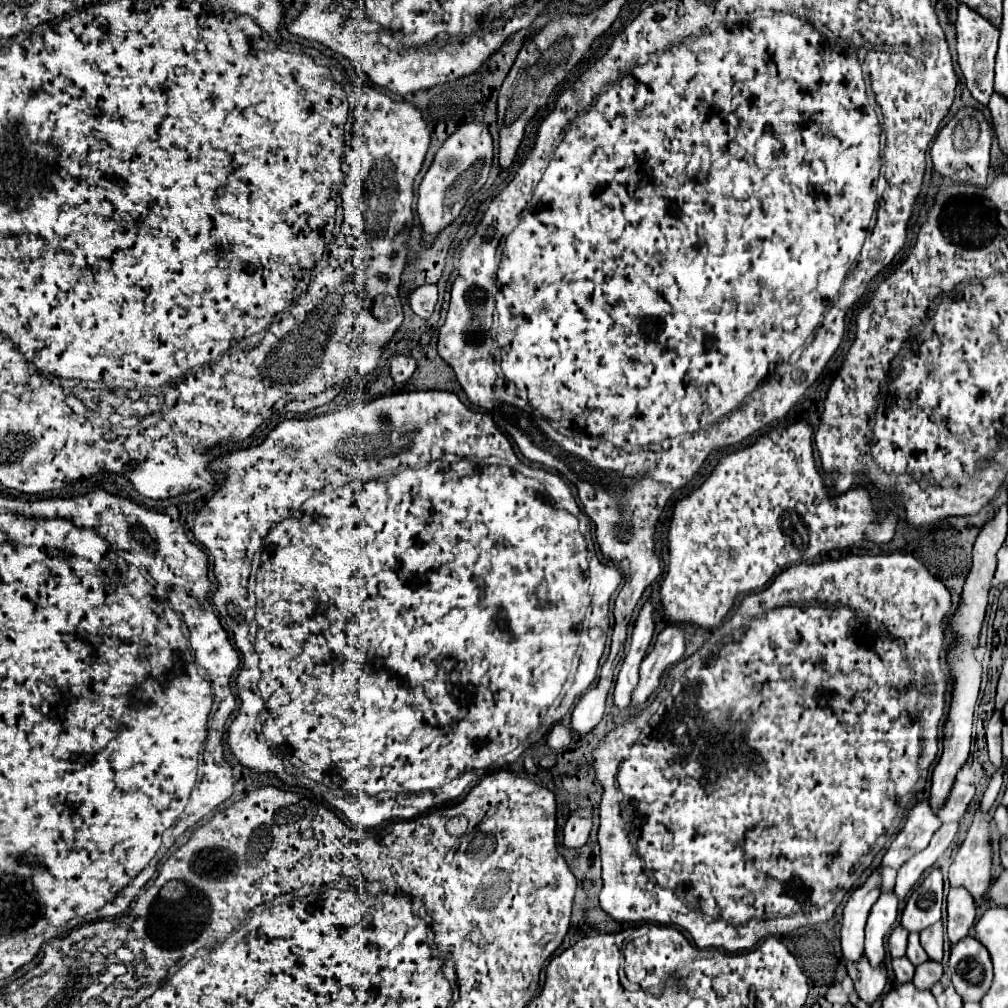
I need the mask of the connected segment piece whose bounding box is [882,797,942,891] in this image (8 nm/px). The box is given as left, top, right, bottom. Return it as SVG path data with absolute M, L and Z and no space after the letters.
M918 797L908 811L908 819L882 859L882 891L892 891L900 865L928 845L942 825L928 797Z

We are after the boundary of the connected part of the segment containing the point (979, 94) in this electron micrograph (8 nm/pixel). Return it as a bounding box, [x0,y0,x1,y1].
[956,3,998,105]

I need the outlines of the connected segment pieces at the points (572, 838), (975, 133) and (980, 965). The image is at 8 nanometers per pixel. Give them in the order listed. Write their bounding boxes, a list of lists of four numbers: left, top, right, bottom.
[[564,809,592,849],[930,107,994,187],[948,935,994,1003]]

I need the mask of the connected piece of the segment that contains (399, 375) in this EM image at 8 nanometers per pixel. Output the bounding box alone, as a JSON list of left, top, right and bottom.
[390,355,418,383]

